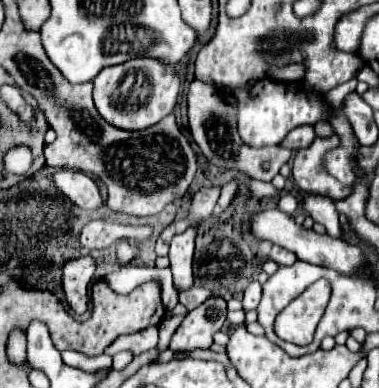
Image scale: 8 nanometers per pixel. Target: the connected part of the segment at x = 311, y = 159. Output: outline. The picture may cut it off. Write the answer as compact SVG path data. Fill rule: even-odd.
M336 134L328 138L316 136L308 148L296 152L294 164L292 164L292 176L294 176L294 182L304 192L330 196L330 198L346 198L351 194L353 186L342 185L324 168L326 152L338 147L339 144L340 139Z

